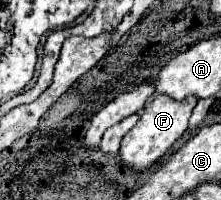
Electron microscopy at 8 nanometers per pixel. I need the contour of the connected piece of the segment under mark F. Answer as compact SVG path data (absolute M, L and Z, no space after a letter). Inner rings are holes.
M159 94L151 104L145 106L139 122L123 138L121 150L119 150L121 162L125 162L125 166L135 168L135 170L145 170L145 168L153 166L185 134L185 130L189 128L189 116L191 116L195 104L197 104L197 98L193 98L193 96L177 102L177 100L169 98L167 94Z

